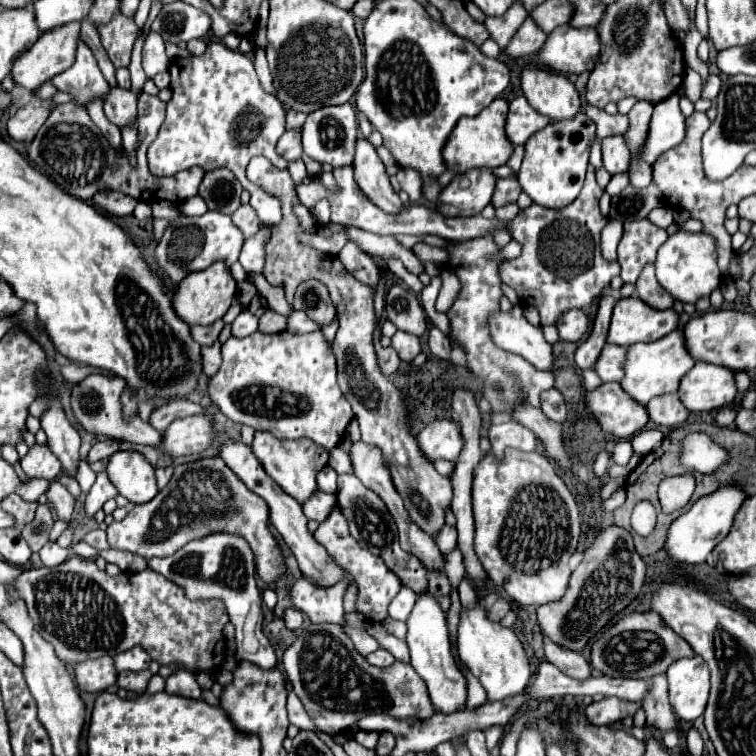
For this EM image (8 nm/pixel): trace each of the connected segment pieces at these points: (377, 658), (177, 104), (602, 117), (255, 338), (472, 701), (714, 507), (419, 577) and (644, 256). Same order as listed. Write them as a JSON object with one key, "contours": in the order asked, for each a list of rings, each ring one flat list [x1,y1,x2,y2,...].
{"contours":[[[378,649,378,651,374,651,370,657,366,657,368,659,368,663,370,665,376,665,376,667,382,667,382,669,386,669,386,667,390,667,392,663,394,663,394,657,386,651,386,649]],[[210,41,202,55,176,57,170,61,172,97,166,103,166,119,158,137,148,147,148,169,156,177,174,175,176,171,200,165,204,171,228,167,244,189,250,191,252,207,262,223,280,223,282,205,270,193,246,179,246,165,254,155,278,157,282,167,288,163,276,153,276,143,284,133,284,105,266,93,256,77,254,63,248,55,228,49,224,43]],[[586,105,586,115,596,123,596,137,604,139,610,135,622,135,628,129,628,117,626,115,608,115,602,109,596,109,592,105]],[[256,331,242,339,228,337,228,341,222,345,222,359,224,361,220,371,208,383,208,393,228,419,250,425,256,431,270,431,280,439,306,437,326,451,334,449,344,439,346,427,352,421,354,413,338,387,336,359,332,353,332,345,326,341,322,331,306,335,290,335,288,331,264,335]],[[464,664,463,673,467,679,467,708,473,710,486,702,487,695,478,679,471,674,468,667]],[[720,487,710,495,700,497,686,513,682,513,680,517,676,517,672,521,672,525,668,527,666,533,666,543,664,543,664,551,668,553,668,557,674,563,682,563,682,565,700,565,708,559,708,553,728,535,734,515,740,509,740,505,744,503,746,493,742,493,740,487]],[[338,475,338,507,342,509,342,513,346,515,346,519,350,523,352,537,364,549,382,557,386,567,390,567,390,571,394,571,394,575,398,575,402,585,410,587,416,595,420,595,422,591,428,591,426,567,420,563,418,557,410,555,408,551,402,551,402,547,398,543,398,529,394,525,392,515,386,511,386,505,382,503,382,499,378,499,378,495,374,491,364,487,356,475]],[[634,219,630,223,624,223,624,237,618,245,622,281,636,283,644,265,656,261,656,251,666,239,666,229,656,227,654,223,650,223,650,219]]]}

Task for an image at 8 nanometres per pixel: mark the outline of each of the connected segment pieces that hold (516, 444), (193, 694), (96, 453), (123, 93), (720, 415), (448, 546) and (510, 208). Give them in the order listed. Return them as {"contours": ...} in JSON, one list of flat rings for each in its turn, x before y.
{"contours":[[[508,421,490,427,490,443,492,443,492,453,498,459,502,459,504,449,508,447,520,451,536,451,538,437,532,435,532,431,528,427,522,427,518,421]],[[178,671,178,673,170,675,166,679,166,691,174,693,174,695,184,695,190,699,200,699,200,695,202,695,200,685,196,683,194,673,190,673,190,671]],[[116,439,98,441,98,443,92,447,88,459,90,459,90,461,102,461,102,459,108,459,108,457,110,457,112,453,116,453,116,451,120,451,120,441,116,441]],[[110,87,110,95,104,99,104,113,108,121,112,121,118,127,124,127,128,123,136,123,136,93,122,89,122,87]],[[730,405,730,407,722,407,722,409,718,409,718,413,716,413,716,423,722,425,722,427,732,425,732,423,734,423,734,417,736,417,736,411,738,411,736,405]],[[444,525,438,535,434,537,438,549,442,553,450,553,454,547,456,547,456,527,450,527,450,525]],[[508,203,506,207,496,209,496,217,498,217,500,221,508,221,508,219,514,219,518,211,520,211,520,207,518,207,516,203]]]}

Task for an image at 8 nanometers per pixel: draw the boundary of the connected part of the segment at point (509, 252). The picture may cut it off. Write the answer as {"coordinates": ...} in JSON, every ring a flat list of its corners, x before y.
{"coordinates":[[512,240,506,246,504,246,501,252,494,256,500,259,513,259,520,255,522,247,519,243]]}

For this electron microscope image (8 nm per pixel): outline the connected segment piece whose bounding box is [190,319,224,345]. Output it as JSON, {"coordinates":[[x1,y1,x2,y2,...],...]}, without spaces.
{"coordinates":[[218,319,218,323,212,323,210,327,192,327,192,337,200,343,200,345,210,345,218,339,220,331,224,329,224,321]]}

